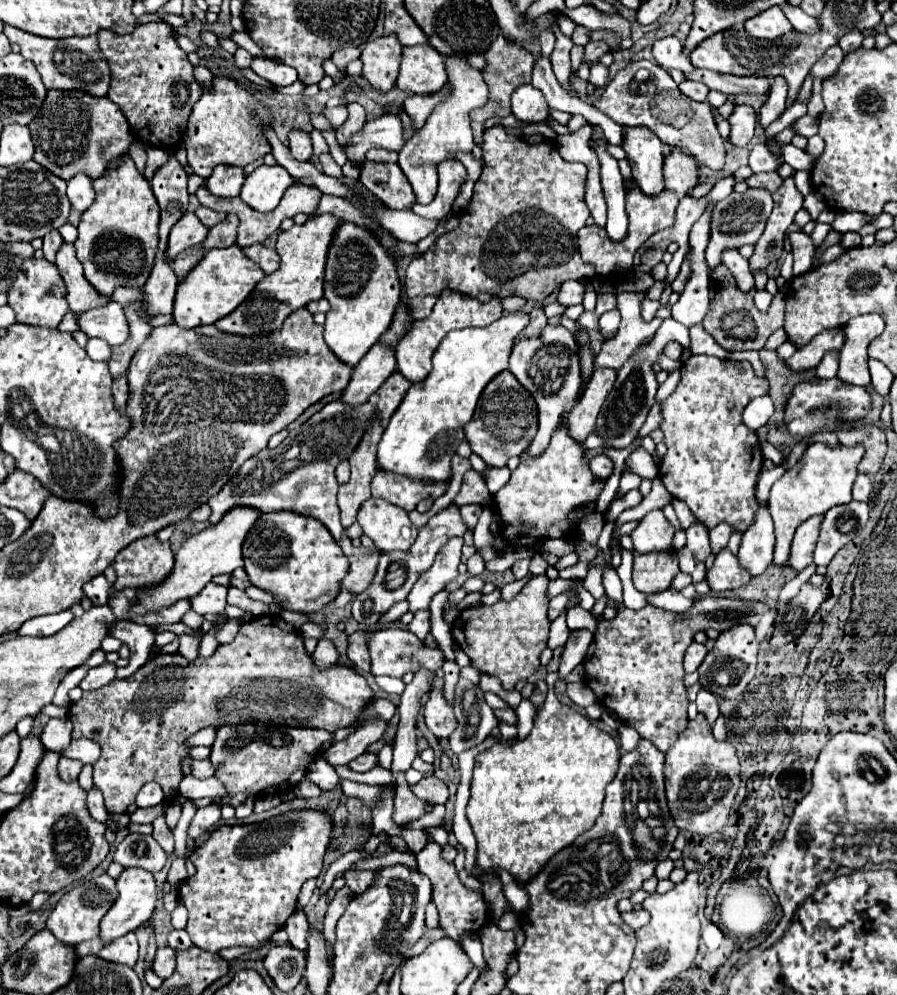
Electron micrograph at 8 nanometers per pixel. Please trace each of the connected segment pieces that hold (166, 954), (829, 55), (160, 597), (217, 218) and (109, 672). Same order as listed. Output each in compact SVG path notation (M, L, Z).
M159 947L157 953L155 953L155 959L153 959L153 969L157 971L157 975L161 979L167 979L173 975L175 971L175 955L177 951L173 947Z
M837 45L835 47L829 47L825 51L825 55L811 67L811 73L809 75L813 79L821 79L821 81L831 79L839 71L839 65L841 63L843 63L843 51Z
M235 505L221 517L221 521L215 527L207 527L205 531L191 535L181 545L181 549L175 553L175 567L171 571L171 577L167 581L163 581L163 585L157 585L155 589L139 591L137 593L139 603L137 603L137 607L133 607L133 613L143 615L149 611L157 611L159 607L171 605L177 599L195 597L203 589L203 585L207 585L211 581L213 575L221 575L221 573L231 575L237 567L243 567L243 555L241 555L243 541L261 515L263 513L259 509L253 509L247 505Z
M199 207L197 211L195 211L195 215L201 219L201 223L205 225L205 227L213 227L213 225L219 225L223 219L225 219L225 215L223 213L217 213L217 211L213 211L213 209L207 209L207 207Z
M103 663L103 665L99 665L99 667L93 667L93 669L89 669L89 673L87 673L87 677L81 681L81 689L83 691L91 691L91 689L97 689L97 687L103 687L103 685L107 685L109 681L113 681L115 679L115 665L113 663Z

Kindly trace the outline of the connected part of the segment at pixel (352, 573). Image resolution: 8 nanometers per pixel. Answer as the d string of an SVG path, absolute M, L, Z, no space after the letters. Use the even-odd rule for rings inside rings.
M343 533L341 537L341 549L345 553L345 557L351 563L351 569L347 573L347 577L343 579L341 589L349 589L353 593L361 593L363 589L369 587L369 583L375 577L375 569L381 557L381 551L375 549L365 549L365 547L355 547L350 537Z

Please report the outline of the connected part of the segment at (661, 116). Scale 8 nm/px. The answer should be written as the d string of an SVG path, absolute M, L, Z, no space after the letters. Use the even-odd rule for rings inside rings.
M641 59L629 63L611 79L603 95L599 99L593 99L591 105L619 125L649 127L663 143L681 147L685 153L691 153L691 157L695 157L701 165L707 165L711 169L723 167L725 147L717 133L711 107L707 103L697 103L689 97L683 97L669 71L653 61Z

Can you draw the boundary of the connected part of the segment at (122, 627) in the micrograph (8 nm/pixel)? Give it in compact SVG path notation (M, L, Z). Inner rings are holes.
M115 621L109 629L111 637L119 637L123 643L129 645L131 649L131 657L129 657L129 665L117 669L117 677L131 677L131 673L135 673L151 655L151 645L155 641L155 633L147 627L147 625L137 625L131 621Z

